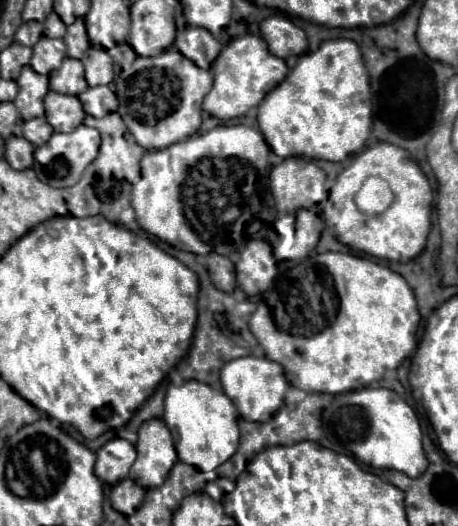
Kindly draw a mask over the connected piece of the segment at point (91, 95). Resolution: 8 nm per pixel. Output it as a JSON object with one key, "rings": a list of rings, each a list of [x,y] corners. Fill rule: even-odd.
{"rings":[[[95,86],[95,88],[87,88],[81,96],[79,96],[83,108],[87,114],[95,116],[95,118],[103,118],[105,114],[117,112],[117,96],[113,94],[113,90],[109,86]]]}

